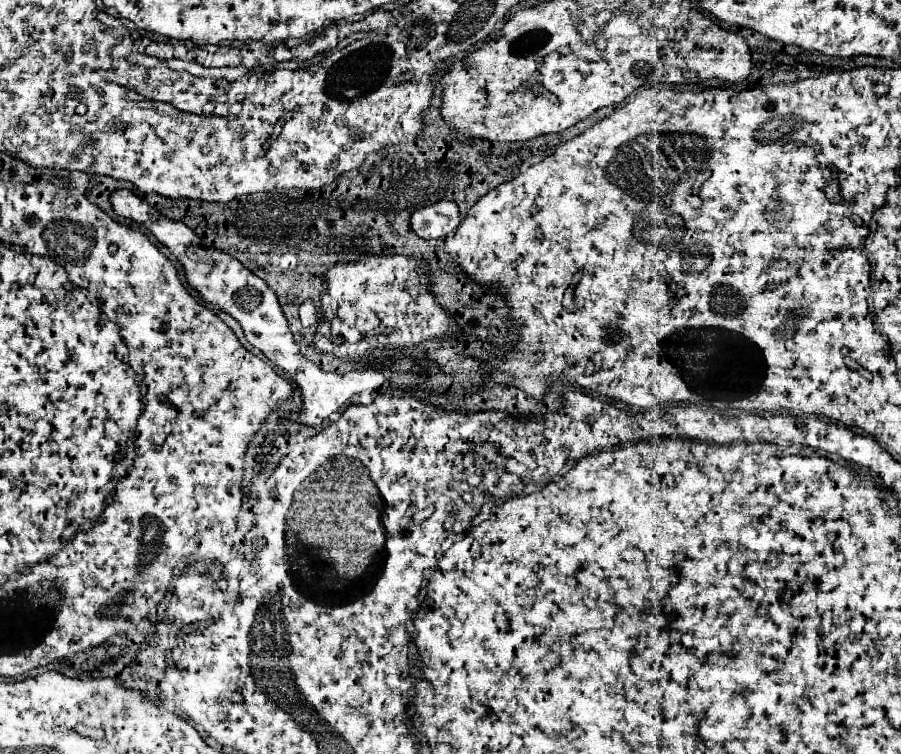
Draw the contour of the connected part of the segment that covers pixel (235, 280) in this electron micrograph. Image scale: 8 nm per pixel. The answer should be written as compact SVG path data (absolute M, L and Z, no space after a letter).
M115 190L111 194L111 204L117 216L129 218L137 222L139 226L147 228L163 246L169 248L169 252L183 264L185 278L191 288L195 288L205 302L217 306L219 310L233 316L247 338L251 346L261 350L273 364L283 369L291 379L295 379L297 386L303 390L303 410L289 412L291 422L305 422L311 426L319 426L325 418L329 418L333 412L337 412L351 396L361 394L365 390L379 390L385 382L385 376L377 370L363 370L363 372L347 372L347 374L329 374L311 364L307 358L299 354L299 348L293 342L293 334L289 332L287 320L283 316L283 310L279 306L277 294L249 268L245 268L237 258L207 248L201 242L195 242L191 238L197 238L195 232L185 226L183 222L169 220L161 216L157 210L153 210L145 200L135 196L131 190Z

